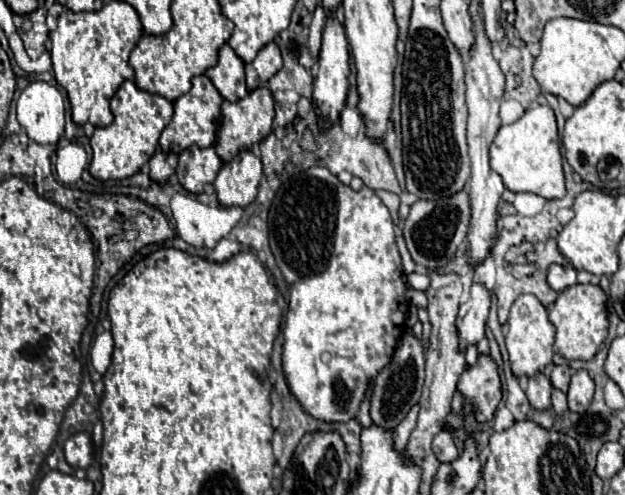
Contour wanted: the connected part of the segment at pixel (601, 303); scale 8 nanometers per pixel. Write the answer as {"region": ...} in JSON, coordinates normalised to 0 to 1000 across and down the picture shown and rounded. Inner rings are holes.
{"region":[[[918,574],[893,594],[880,626],[880,651],[890,659],[890,711],[906,727],[947,727],[973,679],[970,594],[950,574]]]}

